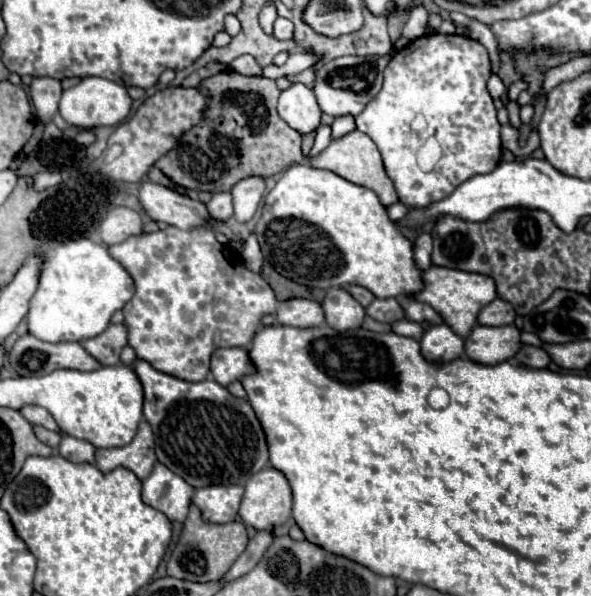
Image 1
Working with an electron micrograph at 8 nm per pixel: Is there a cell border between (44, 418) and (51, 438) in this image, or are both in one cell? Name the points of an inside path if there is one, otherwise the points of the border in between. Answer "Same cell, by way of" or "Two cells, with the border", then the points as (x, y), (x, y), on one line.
Two cells, with the border (33, 424), (44, 426), (46, 429), (49, 429), (50, 431), (55, 431), (56, 433), (62, 435)

